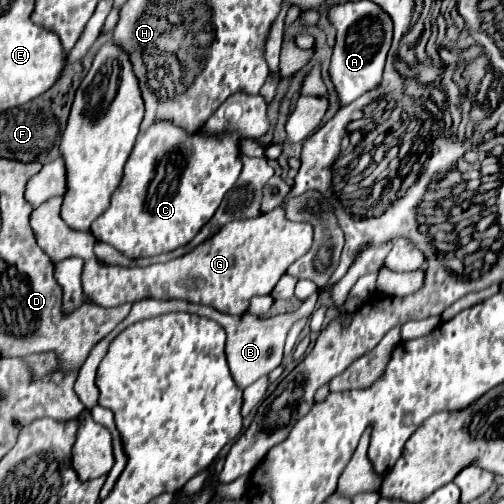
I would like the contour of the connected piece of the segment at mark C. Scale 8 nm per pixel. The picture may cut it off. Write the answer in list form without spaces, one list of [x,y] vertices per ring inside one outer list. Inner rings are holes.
[[[162,120],[152,124],[146,132],[138,134],[136,146],[124,166],[124,176],[120,186],[114,190],[110,198],[108,212],[102,214],[90,228],[90,232],[100,240],[118,248],[122,254],[130,258],[156,256],[168,250],[174,250],[190,242],[201,228],[208,223],[220,206],[224,194],[236,184],[242,172],[240,148],[238,148],[236,132],[222,134],[206,134],[206,132],[184,132],[184,128],[172,124],[170,120]]]

